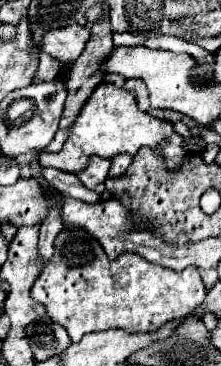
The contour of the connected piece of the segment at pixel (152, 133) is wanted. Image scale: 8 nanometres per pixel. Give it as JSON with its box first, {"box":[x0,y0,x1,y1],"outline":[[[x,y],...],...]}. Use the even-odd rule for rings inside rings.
{"box":[40,82,188,174],"outline":[[[102,82],[96,86],[96,90],[92,92],[92,96],[86,100],[86,104],[82,106],[80,114],[76,116],[72,128],[68,130],[68,138],[62,146],[60,152],[40,152],[40,166],[44,168],[58,168],[64,172],[72,172],[76,174],[78,170],[82,170],[88,162],[90,156],[102,156],[102,158],[114,158],[116,154],[136,154],[142,146],[162,146],[164,158],[166,158],[166,166],[168,168],[176,168],[184,154],[188,154],[186,148],[186,140],[174,132],[170,122],[158,120],[146,112],[140,112],[136,108],[136,100],[134,94],[128,92],[126,88],[116,88],[110,82]]]}

